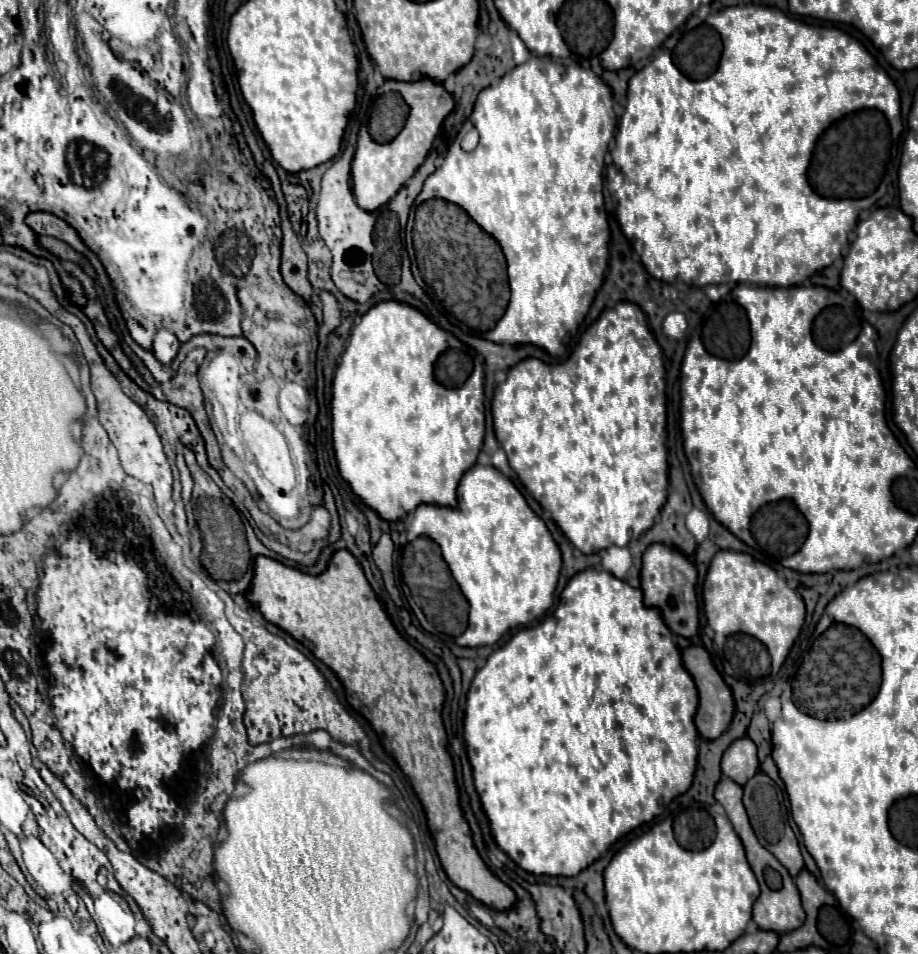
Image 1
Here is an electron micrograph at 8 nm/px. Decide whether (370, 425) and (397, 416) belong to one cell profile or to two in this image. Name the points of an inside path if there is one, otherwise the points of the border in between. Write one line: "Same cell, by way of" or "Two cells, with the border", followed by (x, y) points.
Same cell, by way of (383, 422)

